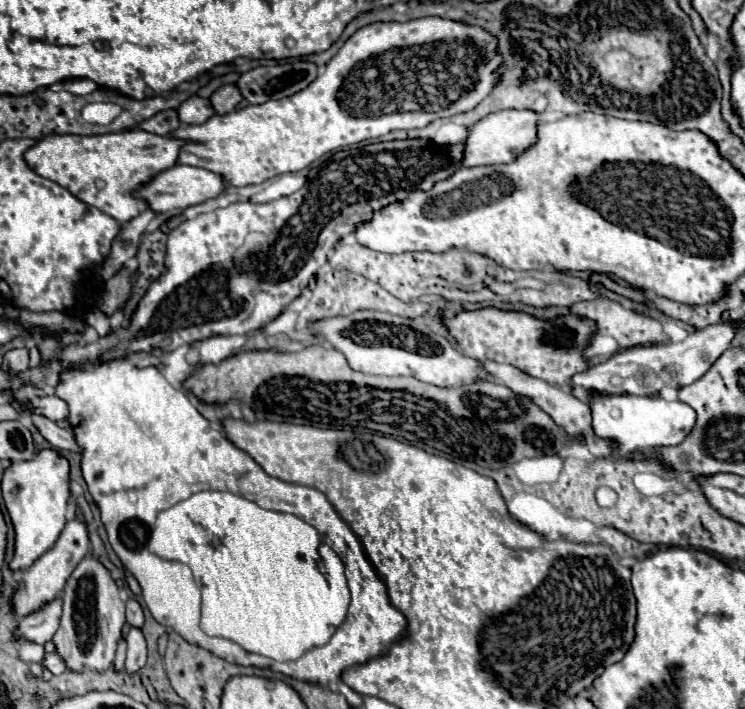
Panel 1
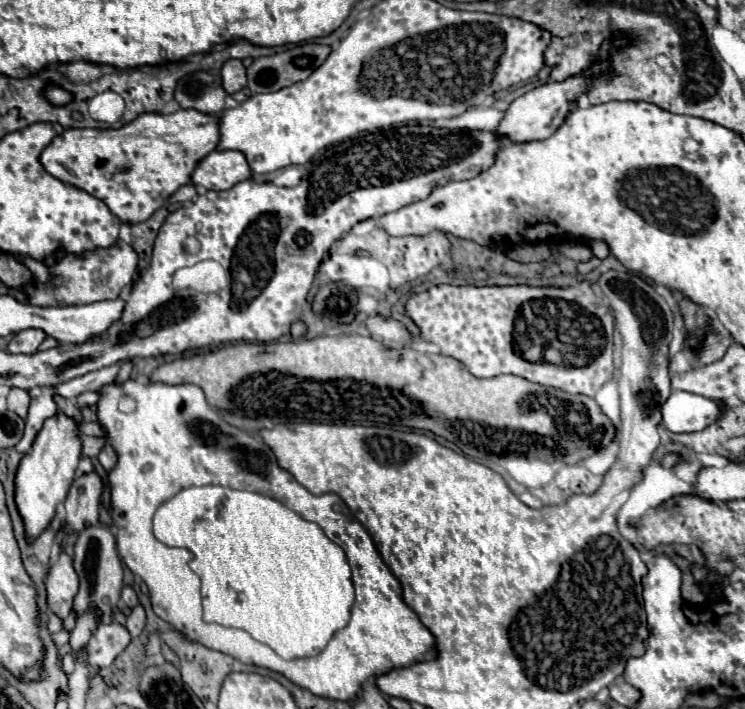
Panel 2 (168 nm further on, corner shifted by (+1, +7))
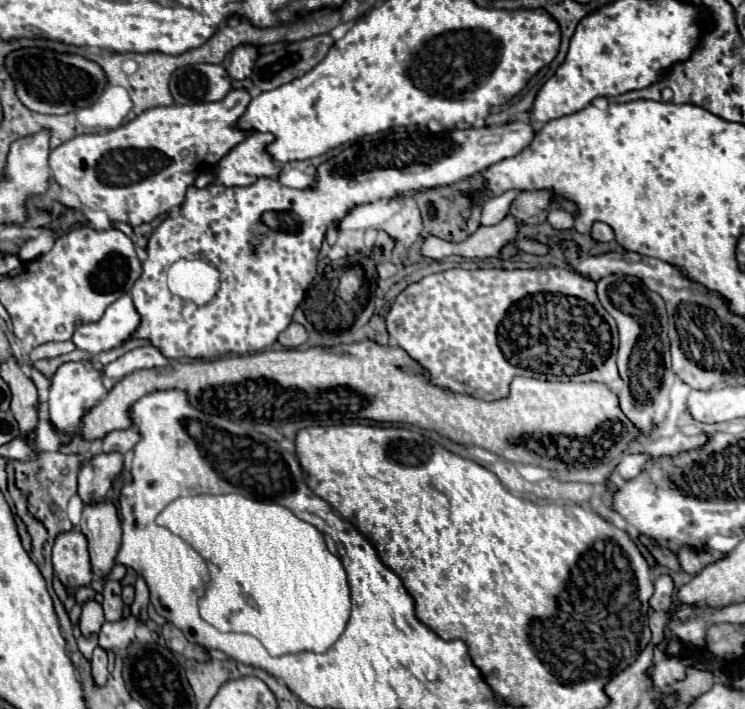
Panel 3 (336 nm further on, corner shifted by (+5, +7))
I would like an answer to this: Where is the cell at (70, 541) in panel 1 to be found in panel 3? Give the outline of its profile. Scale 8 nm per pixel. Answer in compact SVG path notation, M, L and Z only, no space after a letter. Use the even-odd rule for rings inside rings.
M100 453L92 457L78 475L78 495L84 503L94 503L106 497L112 481L124 469L124 455L122 453Z

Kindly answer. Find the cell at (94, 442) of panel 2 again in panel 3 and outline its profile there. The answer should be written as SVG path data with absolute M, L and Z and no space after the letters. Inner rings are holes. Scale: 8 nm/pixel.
M122 429L122 431L112 431L104 437L104 451L112 453L128 453L134 449L134 445L140 441L140 433L136 429Z

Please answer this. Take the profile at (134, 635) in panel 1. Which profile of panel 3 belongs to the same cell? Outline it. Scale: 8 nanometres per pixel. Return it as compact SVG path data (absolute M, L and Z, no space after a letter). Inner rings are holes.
M138 577L136 579L136 599L134 599L134 603L132 603L132 613L134 615L138 615L140 619L148 619L148 615L146 615L146 607L148 607L148 603L150 603L150 593L148 593L148 585L146 585L146 581L142 579L142 577Z

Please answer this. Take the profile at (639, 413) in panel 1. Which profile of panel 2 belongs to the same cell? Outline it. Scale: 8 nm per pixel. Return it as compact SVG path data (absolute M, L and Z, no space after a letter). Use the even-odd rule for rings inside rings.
M674 391L660 405L662 427L672 433L700 431L720 417L718 401L686 391Z

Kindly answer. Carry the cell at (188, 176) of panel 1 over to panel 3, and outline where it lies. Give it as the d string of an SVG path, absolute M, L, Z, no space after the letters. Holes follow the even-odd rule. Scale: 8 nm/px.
M254 133L214 167L216 179L228 187L252 185L260 177L278 177L280 167L268 155L266 147L274 141L272 133Z

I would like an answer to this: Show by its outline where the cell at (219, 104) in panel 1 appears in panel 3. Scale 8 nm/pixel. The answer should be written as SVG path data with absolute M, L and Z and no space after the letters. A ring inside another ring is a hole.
M240 45L228 53L224 59L224 69L232 79L246 79L252 73L252 67L258 59L258 47L256 45Z

